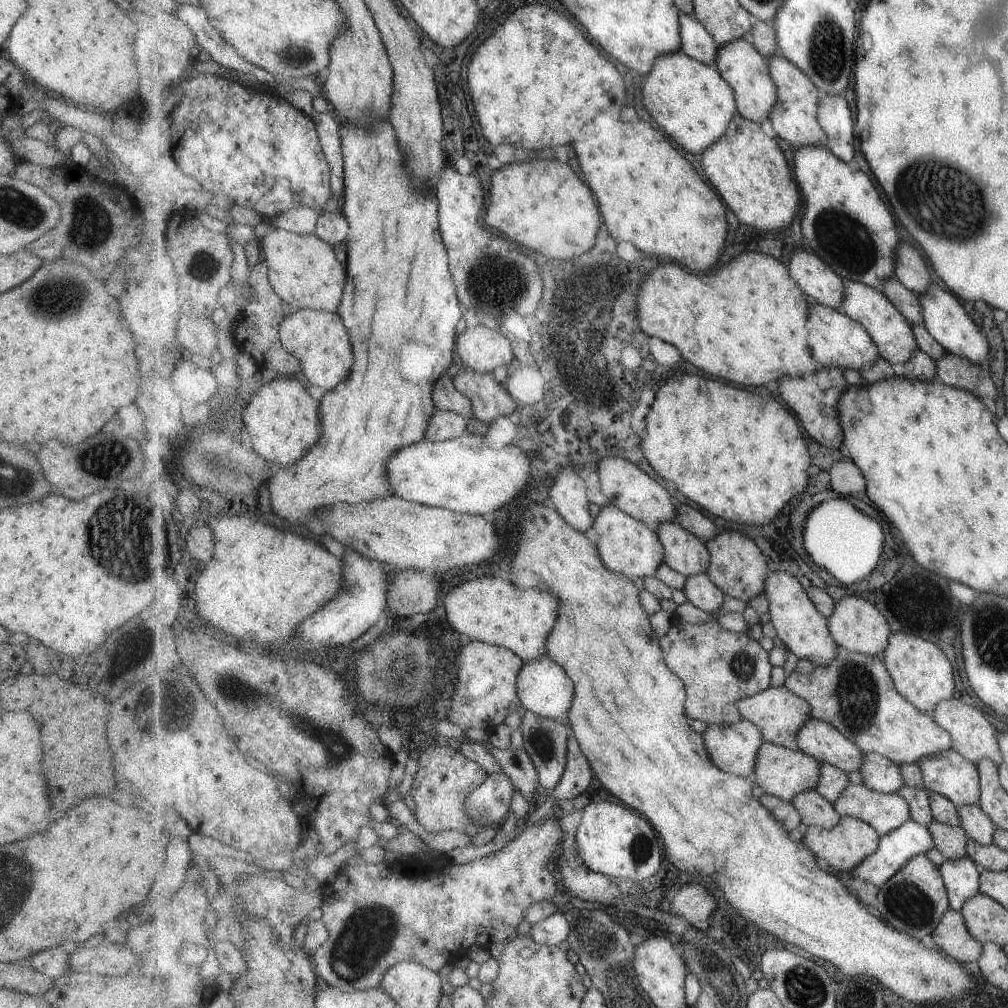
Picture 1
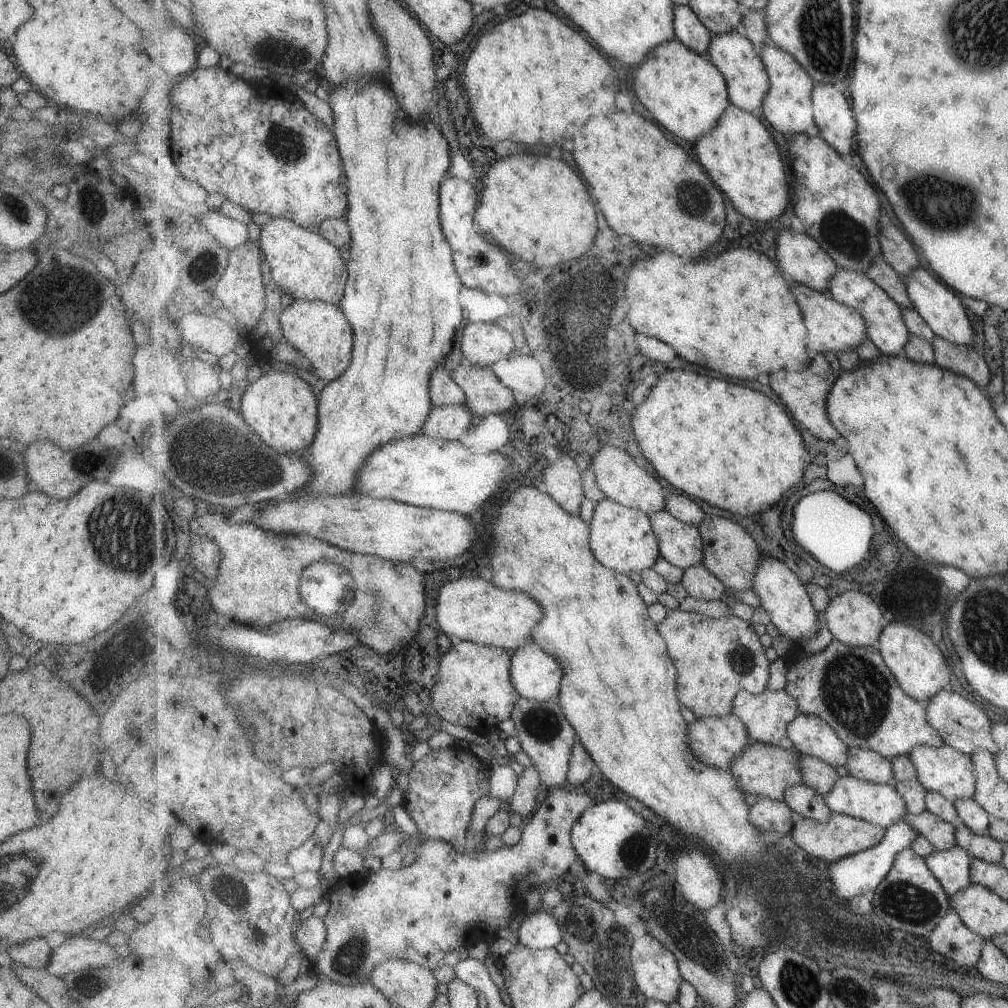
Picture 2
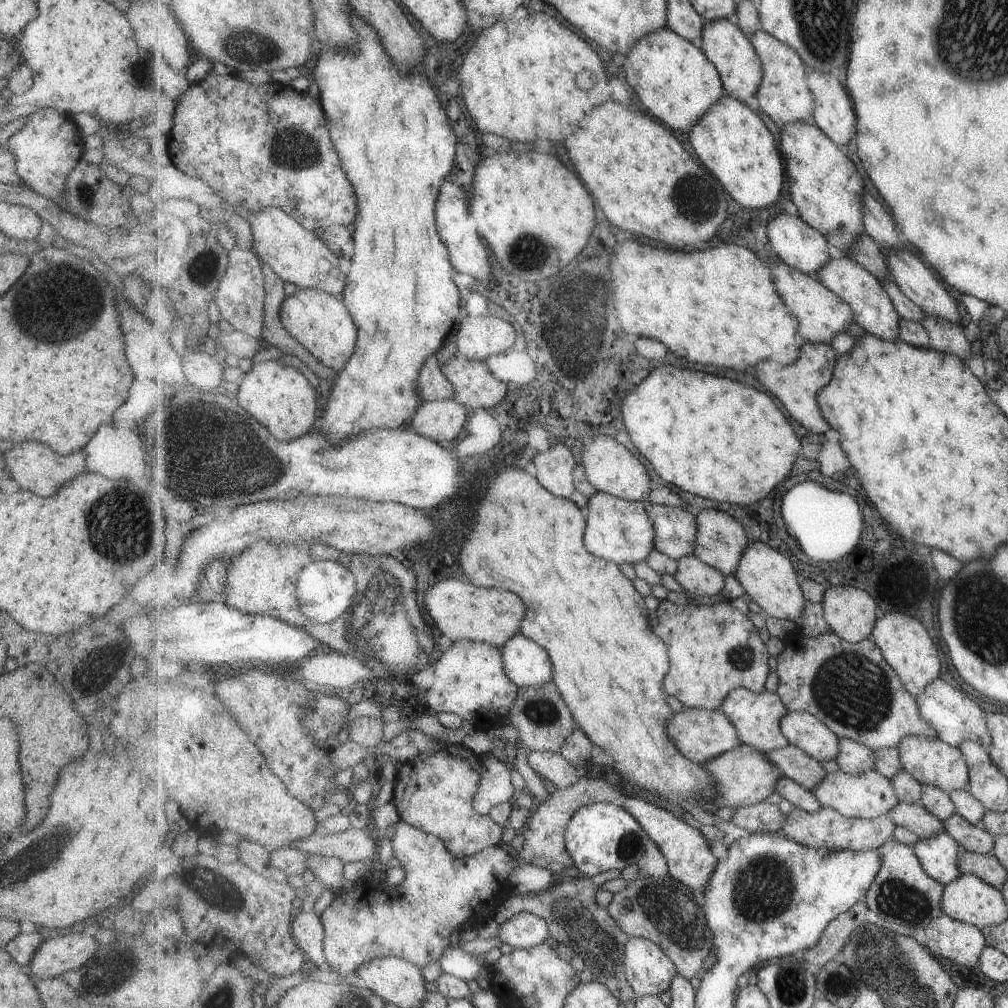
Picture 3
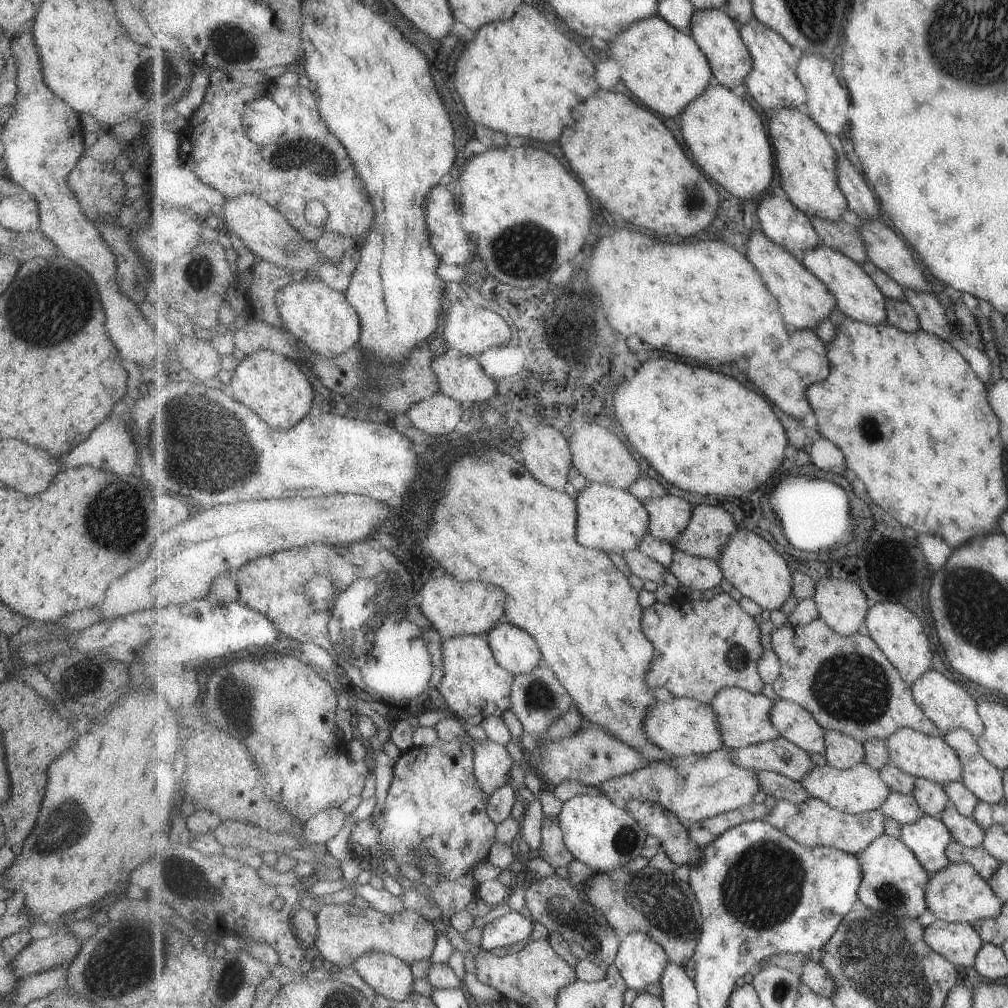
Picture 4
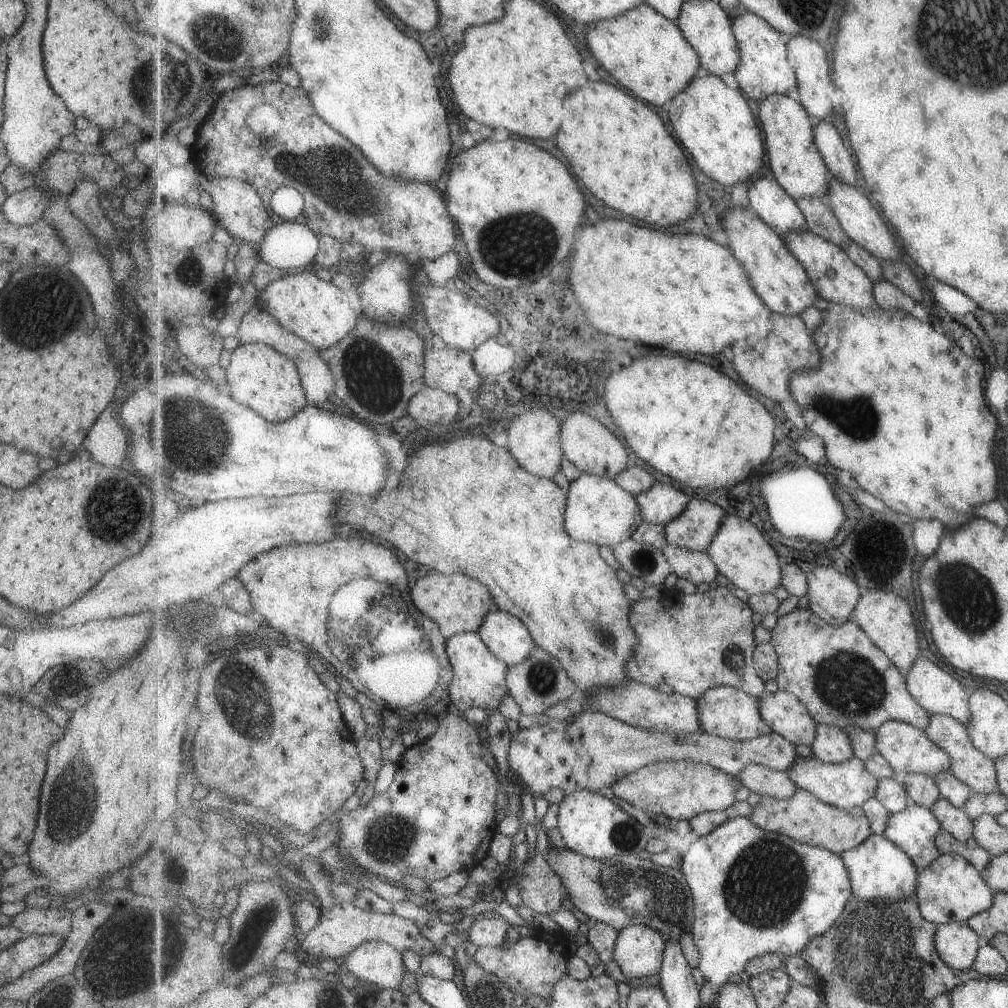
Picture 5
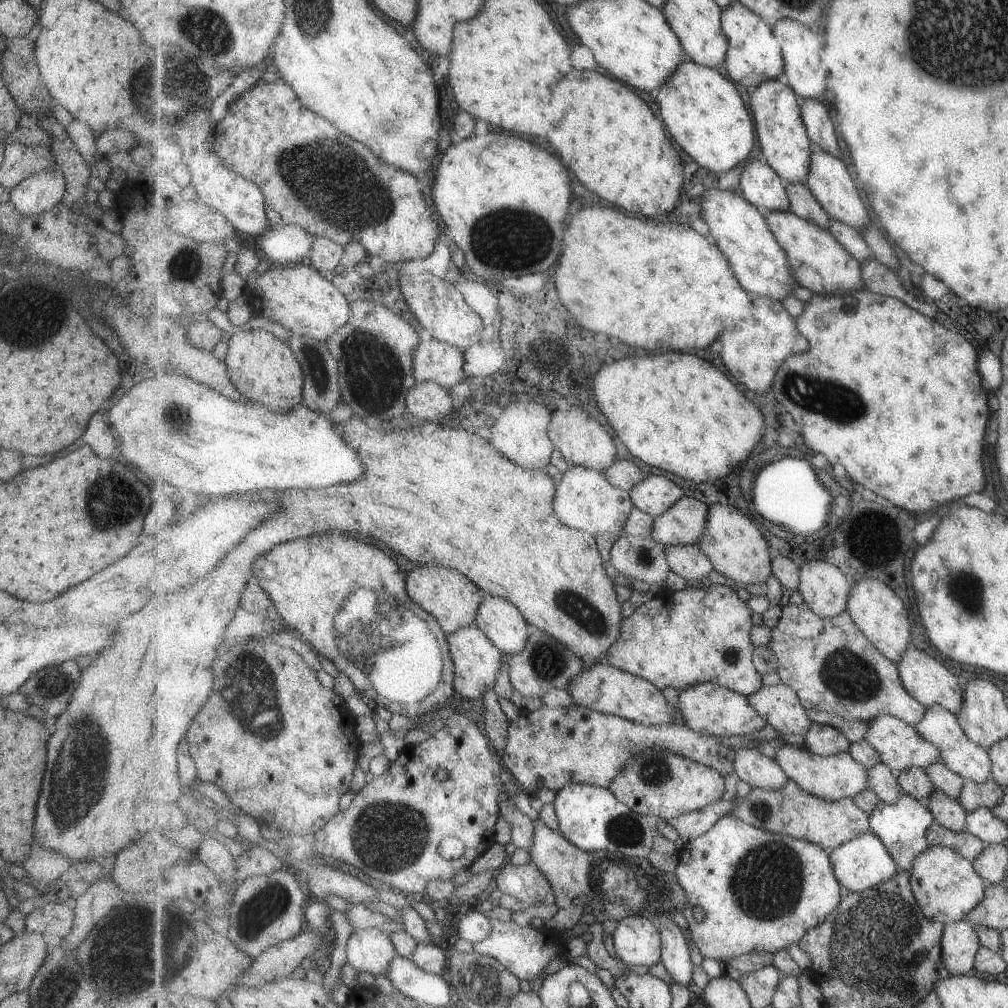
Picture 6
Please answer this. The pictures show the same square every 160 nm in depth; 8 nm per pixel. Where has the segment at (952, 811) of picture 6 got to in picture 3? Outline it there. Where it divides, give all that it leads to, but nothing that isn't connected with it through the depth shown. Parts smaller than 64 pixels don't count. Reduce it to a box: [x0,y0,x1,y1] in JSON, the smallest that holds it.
[944,812,995,854]

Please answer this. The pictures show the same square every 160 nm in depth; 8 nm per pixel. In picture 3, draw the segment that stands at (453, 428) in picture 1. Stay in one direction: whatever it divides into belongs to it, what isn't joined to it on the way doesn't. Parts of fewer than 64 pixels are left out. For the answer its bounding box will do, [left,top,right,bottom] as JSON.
[411,399,469,445]

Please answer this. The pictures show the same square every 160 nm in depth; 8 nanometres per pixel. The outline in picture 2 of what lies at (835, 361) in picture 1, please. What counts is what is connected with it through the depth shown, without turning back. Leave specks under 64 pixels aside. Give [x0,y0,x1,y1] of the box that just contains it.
[793,283,869,353]

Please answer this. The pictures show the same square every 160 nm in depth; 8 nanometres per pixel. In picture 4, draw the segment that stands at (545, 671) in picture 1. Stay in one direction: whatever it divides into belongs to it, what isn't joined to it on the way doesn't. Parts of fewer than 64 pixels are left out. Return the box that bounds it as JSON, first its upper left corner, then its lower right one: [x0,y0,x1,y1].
[486,618,544,676]

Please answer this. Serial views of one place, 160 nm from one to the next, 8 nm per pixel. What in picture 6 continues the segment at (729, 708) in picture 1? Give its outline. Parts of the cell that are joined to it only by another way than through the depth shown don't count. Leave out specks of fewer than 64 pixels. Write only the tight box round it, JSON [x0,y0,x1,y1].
[605,583,765,696]

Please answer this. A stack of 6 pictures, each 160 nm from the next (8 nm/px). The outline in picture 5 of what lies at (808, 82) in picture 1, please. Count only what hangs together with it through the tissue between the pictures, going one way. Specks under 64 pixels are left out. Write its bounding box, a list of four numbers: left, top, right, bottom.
[733,11,798,103]

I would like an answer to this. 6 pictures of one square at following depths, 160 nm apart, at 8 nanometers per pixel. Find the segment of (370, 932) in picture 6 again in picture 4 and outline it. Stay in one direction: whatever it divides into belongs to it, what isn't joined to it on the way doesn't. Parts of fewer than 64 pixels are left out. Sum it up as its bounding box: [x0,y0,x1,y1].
[351,951,414,1001]

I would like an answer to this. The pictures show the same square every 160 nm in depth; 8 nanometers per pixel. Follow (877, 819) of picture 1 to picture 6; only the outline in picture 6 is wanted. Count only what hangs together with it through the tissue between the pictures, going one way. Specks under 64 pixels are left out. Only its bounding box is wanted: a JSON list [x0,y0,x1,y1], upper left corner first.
[774,743,868,801]

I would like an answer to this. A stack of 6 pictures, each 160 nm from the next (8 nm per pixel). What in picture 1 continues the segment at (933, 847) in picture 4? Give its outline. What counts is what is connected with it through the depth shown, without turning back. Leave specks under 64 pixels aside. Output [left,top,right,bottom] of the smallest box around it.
[939,856,979,911]

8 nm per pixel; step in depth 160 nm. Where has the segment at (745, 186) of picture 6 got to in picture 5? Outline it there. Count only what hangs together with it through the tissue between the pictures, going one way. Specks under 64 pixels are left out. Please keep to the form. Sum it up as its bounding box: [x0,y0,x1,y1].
[748,176,807,236]

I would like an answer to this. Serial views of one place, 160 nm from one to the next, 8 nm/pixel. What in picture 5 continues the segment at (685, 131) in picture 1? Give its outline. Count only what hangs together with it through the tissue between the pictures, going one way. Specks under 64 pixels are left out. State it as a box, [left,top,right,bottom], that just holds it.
[587,3,700,108]

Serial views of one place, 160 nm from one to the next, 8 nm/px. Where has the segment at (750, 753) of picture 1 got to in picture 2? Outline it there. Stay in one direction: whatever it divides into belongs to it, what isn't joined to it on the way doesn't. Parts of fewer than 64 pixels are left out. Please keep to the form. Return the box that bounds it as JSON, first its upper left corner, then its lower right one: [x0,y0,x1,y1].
[688,713,752,770]

